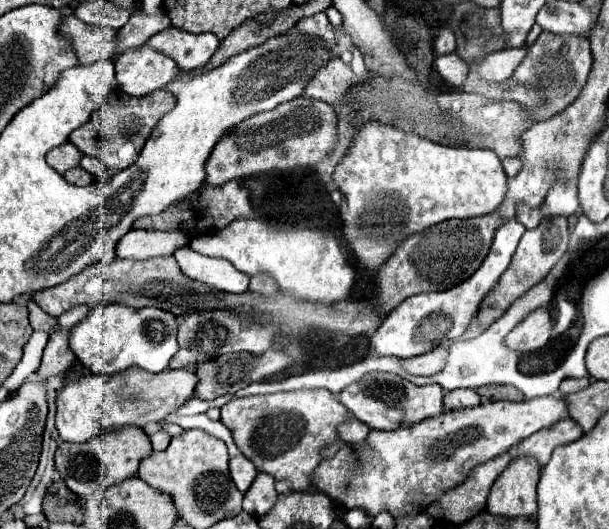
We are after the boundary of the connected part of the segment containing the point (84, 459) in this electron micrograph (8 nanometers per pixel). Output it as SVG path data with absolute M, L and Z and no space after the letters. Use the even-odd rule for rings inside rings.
M123 426L113 432L103 432L101 436L95 436L83 444L61 442L55 452L55 468L59 470L69 490L73 490L77 496L83 498L83 496L101 492L111 484L117 484L135 476L139 462L151 452L153 452L151 442L141 428Z

